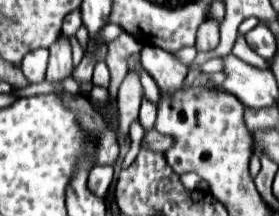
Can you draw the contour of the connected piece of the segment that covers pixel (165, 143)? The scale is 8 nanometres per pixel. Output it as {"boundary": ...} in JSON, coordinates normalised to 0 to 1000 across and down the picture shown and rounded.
{"boundary":[[[530,606],[509,634],[502,671],[530,671],[530,690],[559,690],[566,708],[595,708],[616,681],[616,634],[581,625],[581,616],[559,616],[559,606]]]}

